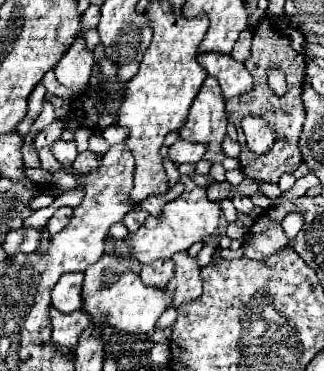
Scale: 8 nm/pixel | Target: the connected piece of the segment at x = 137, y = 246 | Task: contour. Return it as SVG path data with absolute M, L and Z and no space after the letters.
M182 177L182 181L184 181L184 193L180 197L176 197L174 201L168 201L166 209L158 217L148 217L146 223L142 225L142 229L138 233L130 235L128 243L124 243L124 241L108 243L106 241L106 253L116 249L122 255L132 255L132 257L140 259L142 263L150 265L158 259L170 259L174 253L186 251L190 245L214 235L220 225L220 215L222 215L218 203L210 201L206 195L206 189L196 185L190 177Z

